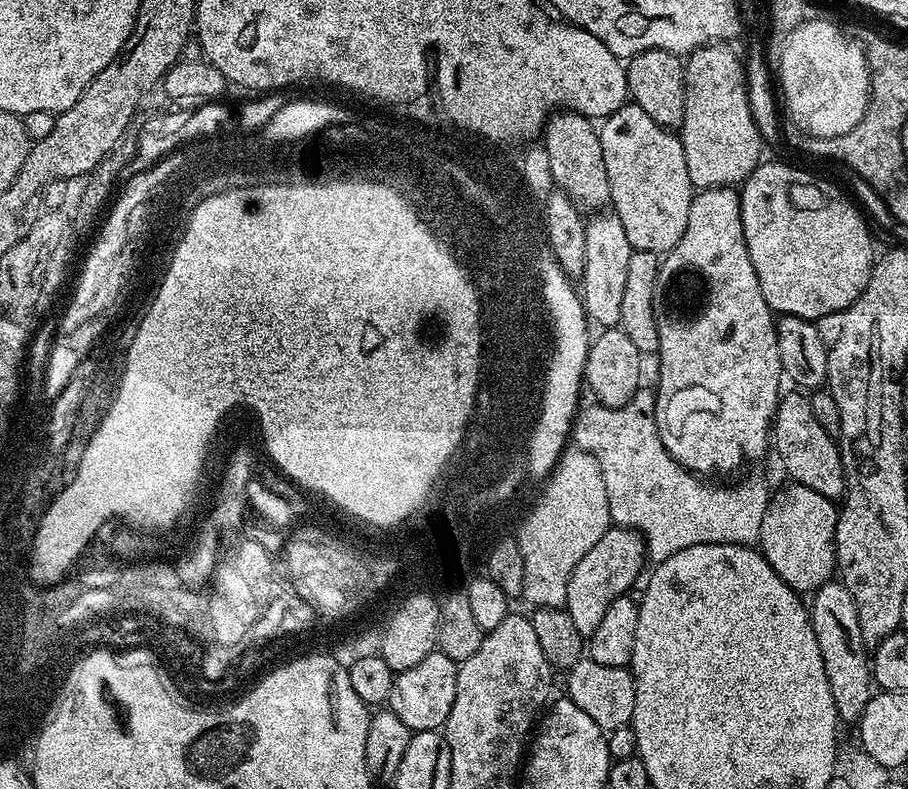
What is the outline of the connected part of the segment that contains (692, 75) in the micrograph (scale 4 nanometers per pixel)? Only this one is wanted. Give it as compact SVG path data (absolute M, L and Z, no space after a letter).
M727 43L708 44L687 57L684 73L686 74L686 114L679 137L684 143L686 172L690 174L693 189L730 188L743 185L750 173L762 162L760 151L765 151L766 148L758 126L755 125L754 114L751 113L745 61Z

